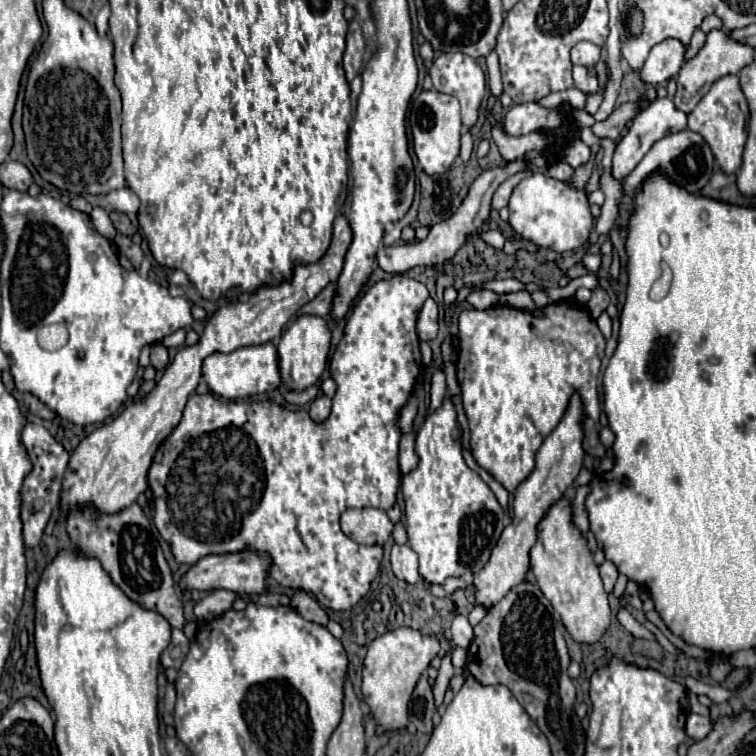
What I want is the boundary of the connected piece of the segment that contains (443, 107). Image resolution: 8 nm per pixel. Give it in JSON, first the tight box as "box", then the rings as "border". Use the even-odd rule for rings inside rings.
{"box":[409,89,461,175],"border":[[[435,89],[421,91],[417,99],[411,103],[409,123],[413,131],[413,143],[415,143],[419,165],[425,169],[427,175],[445,173],[459,155],[459,137],[461,137],[459,101],[453,95],[439,93]]]}

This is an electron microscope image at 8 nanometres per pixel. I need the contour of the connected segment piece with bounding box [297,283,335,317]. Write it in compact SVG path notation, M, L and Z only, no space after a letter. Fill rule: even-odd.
M327 285L313 301L309 301L307 305L303 305L299 311L297 311L297 317L299 315L317 315L317 317L329 317L329 309L331 309L331 303L333 303L333 295L335 295L335 285Z

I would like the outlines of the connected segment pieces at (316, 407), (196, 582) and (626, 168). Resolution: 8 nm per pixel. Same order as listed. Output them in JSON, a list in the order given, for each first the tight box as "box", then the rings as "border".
[{"box":[309,395,331,423],"border":[[[319,395],[313,403],[311,403],[311,409],[309,409],[309,415],[315,423],[323,423],[327,417],[329,417],[329,411],[331,411],[331,399],[327,395]]]},{"box":[179,553,269,595],"border":[[[233,553],[233,555],[207,555],[197,561],[189,571],[179,579],[179,591],[199,589],[199,591],[213,591],[213,589],[227,589],[239,595],[253,595],[265,591],[265,577],[269,569],[269,557],[265,553]]]},{"box":[613,97,687,179],"border":[[[659,97],[659,99],[655,99],[647,109],[643,109],[643,111],[635,117],[629,133],[617,143],[615,153],[613,153],[613,175],[615,175],[617,179],[625,179],[625,177],[631,173],[631,169],[635,169],[635,165],[645,157],[645,153],[651,149],[651,145],[653,145],[655,141],[663,139],[663,137],[669,135],[669,133],[683,131],[685,127],[687,127],[687,113],[679,111],[679,109],[675,107],[675,103],[673,103],[671,97]]]}]

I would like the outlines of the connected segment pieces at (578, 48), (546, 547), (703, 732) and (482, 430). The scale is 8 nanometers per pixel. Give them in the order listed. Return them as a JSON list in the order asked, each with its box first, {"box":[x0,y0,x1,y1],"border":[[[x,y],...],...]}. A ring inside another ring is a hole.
[{"box":[571,41,601,67],"border":[[[581,41],[571,49],[571,61],[573,65],[583,65],[583,67],[593,67],[599,61],[601,49],[597,45],[591,45],[589,41]]]},{"box":[531,499,611,643],"border":[[[561,499],[551,513],[539,523],[537,543],[531,547],[531,567],[539,589],[551,601],[553,609],[561,615],[561,621],[569,635],[577,643],[599,641],[611,621],[611,609],[607,593],[603,589],[599,569],[593,563],[593,555],[587,549],[585,537],[571,523],[571,501]]]},{"box":[687,713,713,741],"border":[[[691,713],[687,717],[687,735],[695,741],[701,741],[703,737],[707,737],[707,733],[713,729],[711,725],[711,719],[705,717],[705,715],[695,715]]]},{"box":[457,301,605,493],"border":[[[557,301],[541,309],[541,315],[515,309],[509,305],[493,305],[489,309],[463,309],[459,315],[459,355],[457,381],[461,387],[463,409],[471,429],[471,453],[475,461],[489,471],[509,493],[535,467],[535,453],[547,433],[551,433],[567,411],[569,397],[579,393],[583,403],[583,449],[593,457],[601,457],[599,441],[599,367],[605,351],[605,337],[587,307],[577,301]]]}]

